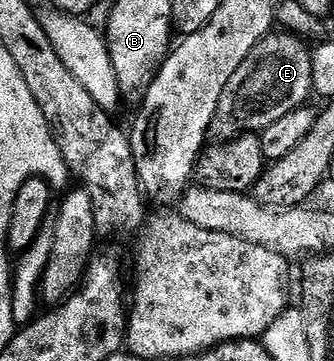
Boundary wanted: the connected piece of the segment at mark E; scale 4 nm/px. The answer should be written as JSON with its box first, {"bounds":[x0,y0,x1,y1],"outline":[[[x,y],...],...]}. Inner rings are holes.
{"bounds":[210,33,314,141],"outline":[[[271,33],[248,53],[244,65],[232,73],[232,81],[216,105],[216,117],[210,135],[218,141],[238,139],[241,135],[261,133],[272,121],[280,121],[284,113],[307,106],[314,91],[314,56],[311,48],[297,35]]]}

